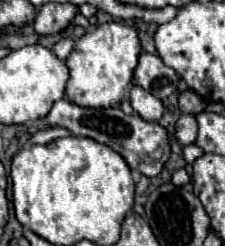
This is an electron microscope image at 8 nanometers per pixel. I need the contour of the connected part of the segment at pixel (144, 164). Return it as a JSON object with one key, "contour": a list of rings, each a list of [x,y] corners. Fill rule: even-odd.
{"contour":[[[64,98],[54,104],[50,114],[44,118],[44,122],[50,126],[68,128],[74,136],[86,136],[110,146],[126,160],[130,170],[138,170],[140,174],[148,178],[158,176],[170,158],[170,138],[166,128],[162,128],[158,122],[142,120],[138,114],[124,114],[118,106],[116,108],[82,108]]]}

